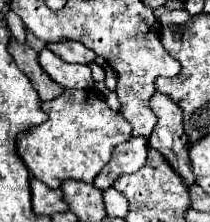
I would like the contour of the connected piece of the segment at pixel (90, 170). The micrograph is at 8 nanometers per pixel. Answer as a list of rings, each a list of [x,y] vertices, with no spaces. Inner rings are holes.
[[[67,90],[43,104],[43,110],[49,114],[49,120],[21,132],[17,136],[17,152],[29,172],[49,188],[59,188],[67,178],[91,184],[111,158],[111,150],[131,138],[131,124],[123,114],[111,110],[97,92]]]

